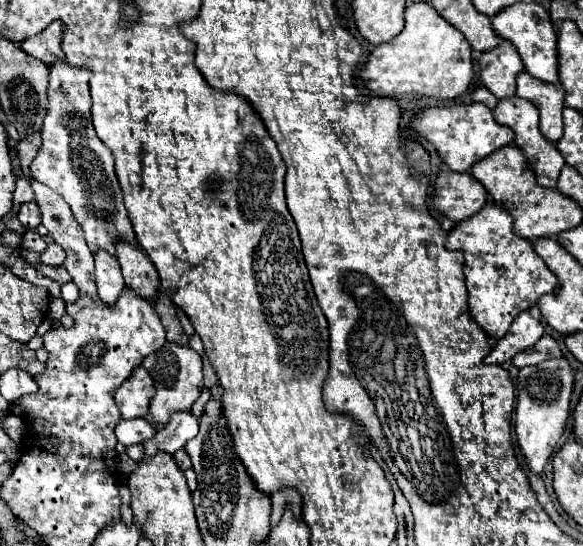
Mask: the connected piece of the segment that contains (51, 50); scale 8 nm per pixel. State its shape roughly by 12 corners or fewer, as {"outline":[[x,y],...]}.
{"outline":[[55,20],[21,48],[33,58],[53,64],[63,60],[63,28]]}

